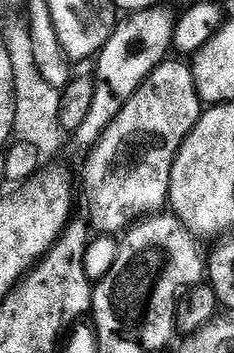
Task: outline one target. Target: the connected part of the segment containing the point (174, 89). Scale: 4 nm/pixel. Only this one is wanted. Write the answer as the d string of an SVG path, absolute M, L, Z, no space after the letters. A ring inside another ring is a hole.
M164 60L156 66L140 85L136 94L121 108L117 118L109 124L103 133L107 140L107 148L119 146L119 136L123 136L125 130L135 130L135 128L155 130L159 126L161 132L165 132L165 138L183 142L191 135L191 129L199 123L201 113L199 93L195 88L190 65L186 61L183 61L184 63L171 61Z

